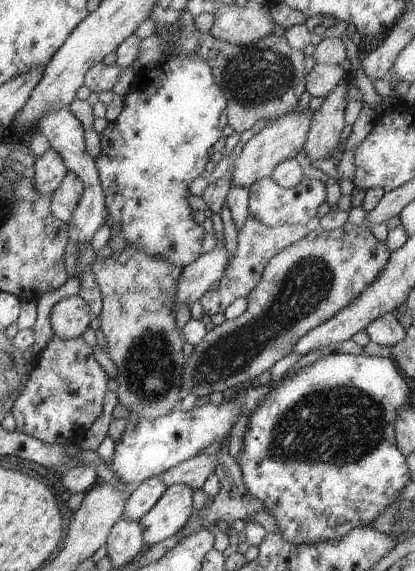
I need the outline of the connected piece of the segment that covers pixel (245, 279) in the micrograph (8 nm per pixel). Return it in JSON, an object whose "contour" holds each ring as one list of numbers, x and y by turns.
{"contour":[[249,215,245,224,238,229,237,251,231,262,226,268,223,278,220,280,219,289,217,291,209,291,201,297,201,305,204,313,209,316,218,313,224,313,231,303,241,296,247,296,256,290,257,285,264,276,265,267,276,257,282,250,293,243,299,242,309,234,306,225,286,224,280,227,268,227,259,219]]}

